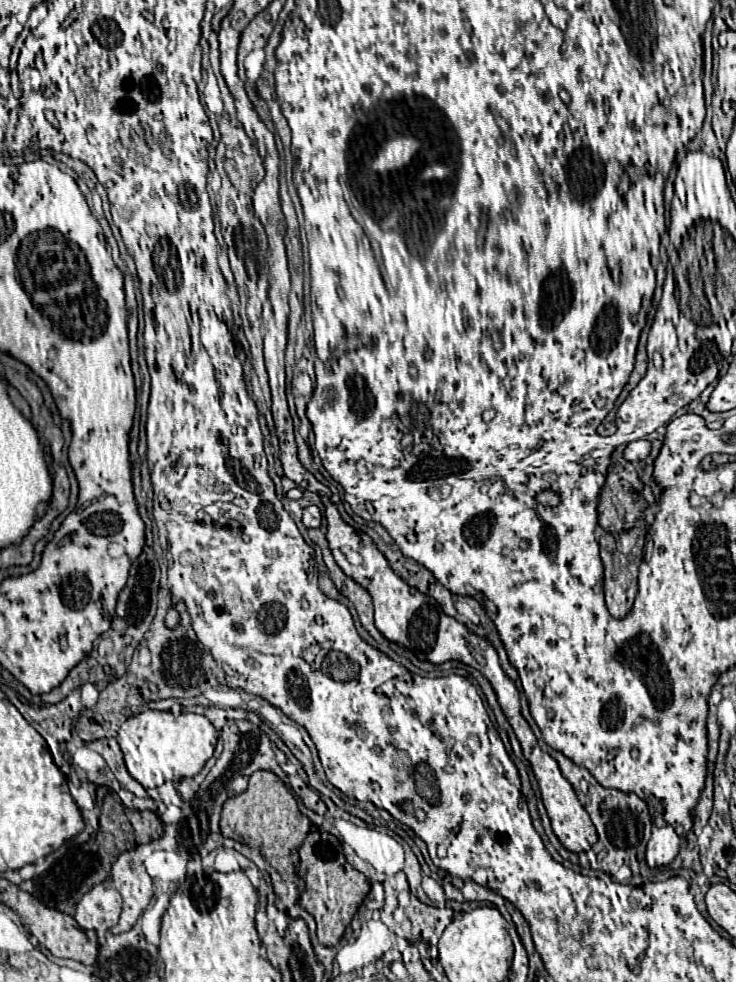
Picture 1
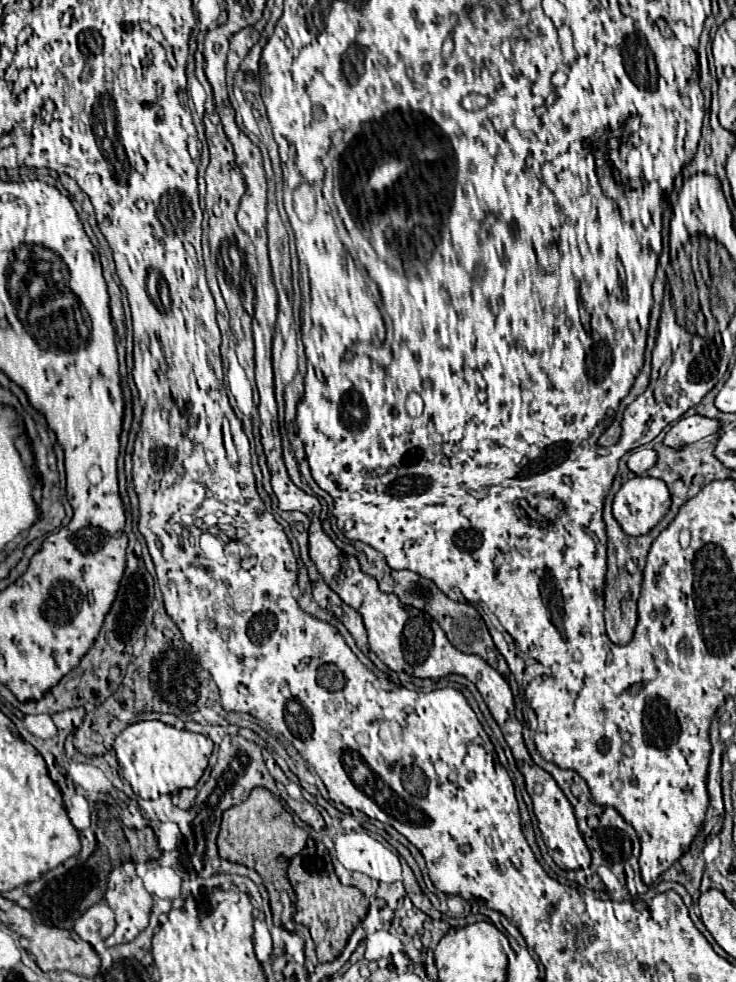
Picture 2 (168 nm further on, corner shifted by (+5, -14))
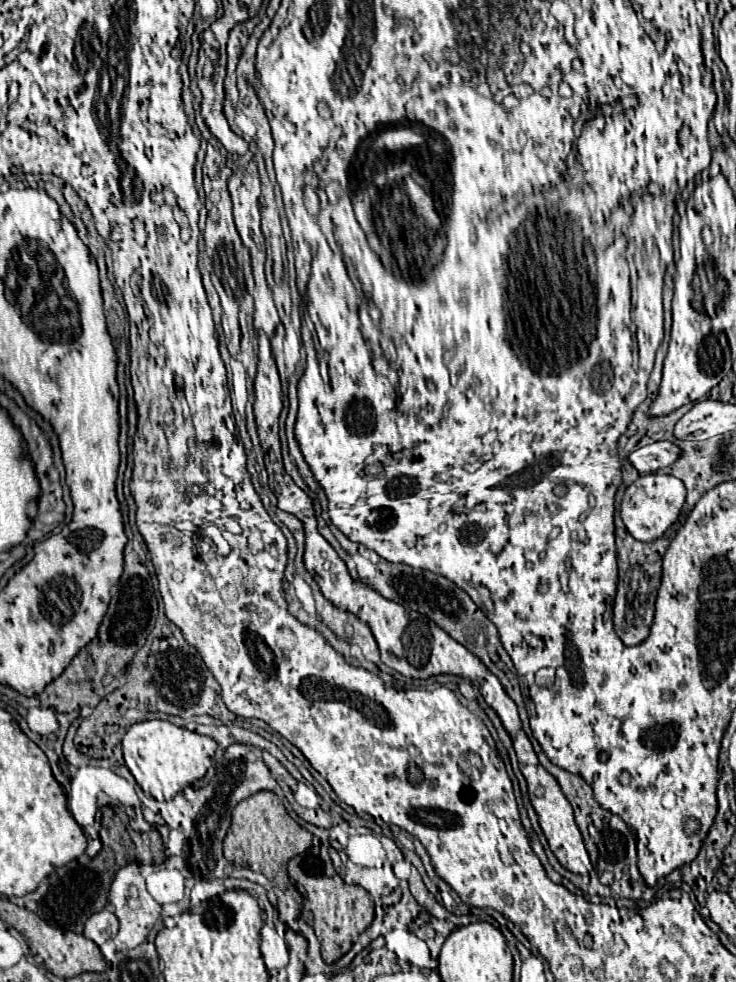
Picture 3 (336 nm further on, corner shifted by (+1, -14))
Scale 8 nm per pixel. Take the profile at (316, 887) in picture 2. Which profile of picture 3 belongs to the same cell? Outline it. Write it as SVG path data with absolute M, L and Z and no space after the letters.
M315 842L303 854L297 854L289 860L289 876L295 888L303 896L303 920L315 930L321 942L321 954L327 964L337 962L343 954L347 954L359 934L373 922L375 916L374 903L365 888L349 886L341 880L341 876L333 870L331 858L321 858L321 844Z

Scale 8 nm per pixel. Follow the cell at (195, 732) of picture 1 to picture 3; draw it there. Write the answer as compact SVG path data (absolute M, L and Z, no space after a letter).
M145 720L133 724L123 736L123 758L131 774L143 792L159 802L171 800L183 788L201 780L207 768L213 764L211 754L215 754L217 742L209 736L201 736L187 728L179 728L165 720Z

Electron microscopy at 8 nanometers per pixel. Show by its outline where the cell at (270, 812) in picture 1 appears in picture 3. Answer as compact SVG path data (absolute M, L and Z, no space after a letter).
M257 792L249 798L245 798L237 808L233 810L233 820L227 830L227 836L223 840L225 858L233 864L241 864L255 872L263 872L274 886L277 896L277 911L281 922L292 926L298 920L302 910L302 896L294 887L287 870L289 858L297 856L299 852L307 850L311 846L311 832L301 828L285 810L281 800L273 792Z

